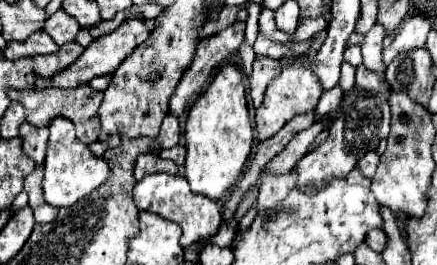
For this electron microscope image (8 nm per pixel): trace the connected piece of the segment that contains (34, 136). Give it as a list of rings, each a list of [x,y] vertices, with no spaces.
[[[24,121],[24,125],[20,127],[20,139],[22,139],[24,153],[28,157],[32,157],[36,161],[36,165],[42,165],[44,163],[44,157],[46,157],[48,129],[46,127],[28,125],[28,121]]]

